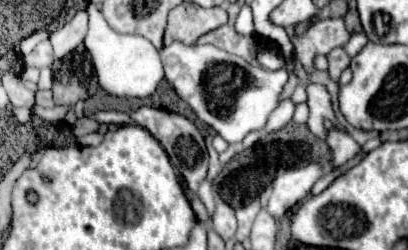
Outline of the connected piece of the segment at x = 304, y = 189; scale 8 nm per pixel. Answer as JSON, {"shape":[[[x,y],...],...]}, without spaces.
{"shape":[[[308,164],[294,170],[284,170],[272,182],[272,196],[268,202],[268,214],[274,220],[280,220],[288,210],[292,210],[322,176],[318,164]]]}

